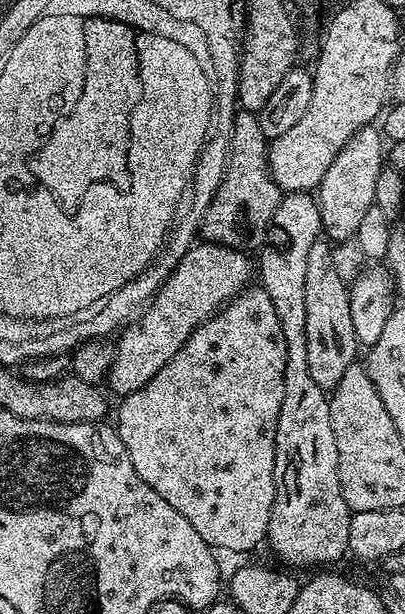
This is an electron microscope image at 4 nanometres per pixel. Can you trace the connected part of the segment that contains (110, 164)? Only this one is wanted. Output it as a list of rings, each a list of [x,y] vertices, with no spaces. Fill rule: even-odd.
[[[94,16],[84,21],[84,33],[86,34],[86,74],[84,75],[84,85],[82,86],[82,94],[78,98],[78,102],[74,106],[74,110],[70,110],[70,114],[64,117],[48,136],[48,139],[32,153],[30,157],[30,167],[32,175],[36,178],[37,183],[43,185],[44,188],[50,190],[51,194],[59,201],[64,211],[72,214],[76,209],[81,207],[84,193],[91,184],[100,182],[110,182],[120,190],[128,190],[130,188],[130,171],[128,169],[128,127],[130,126],[130,118],[134,106],[140,96],[140,78],[138,64],[138,50],[136,49],[137,31],[129,24],[123,24],[117,20],[111,20],[105,16]]]

